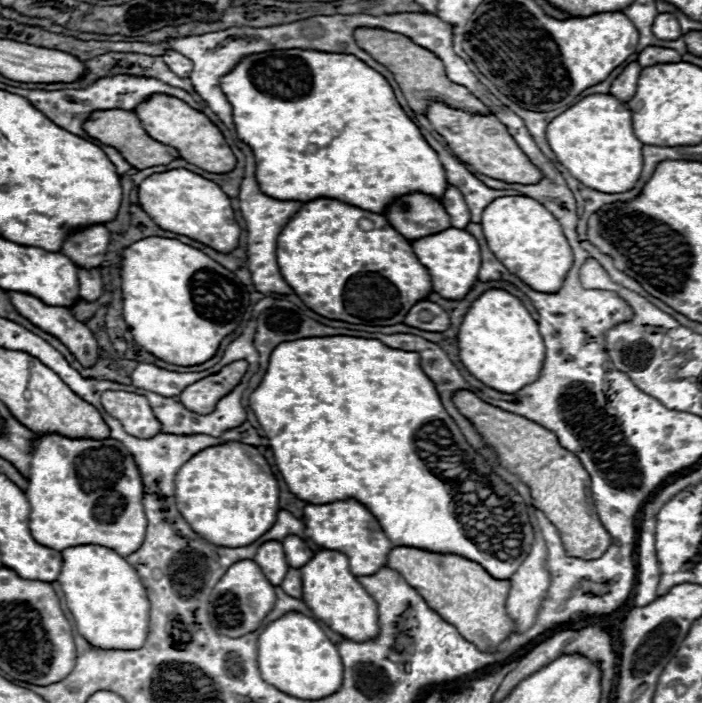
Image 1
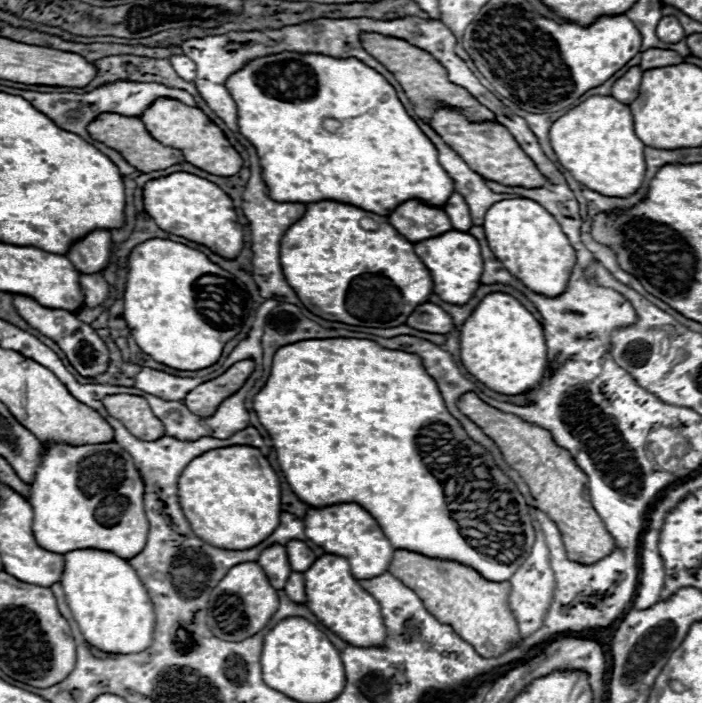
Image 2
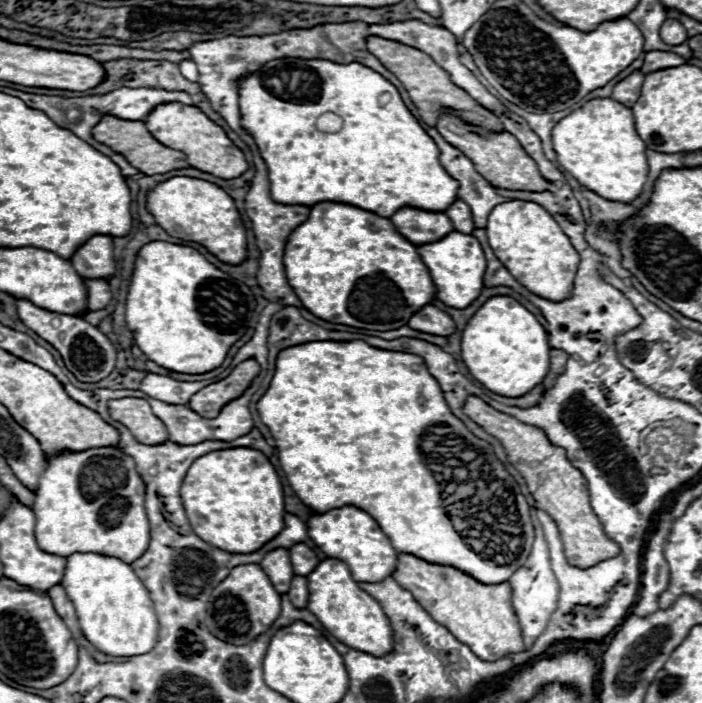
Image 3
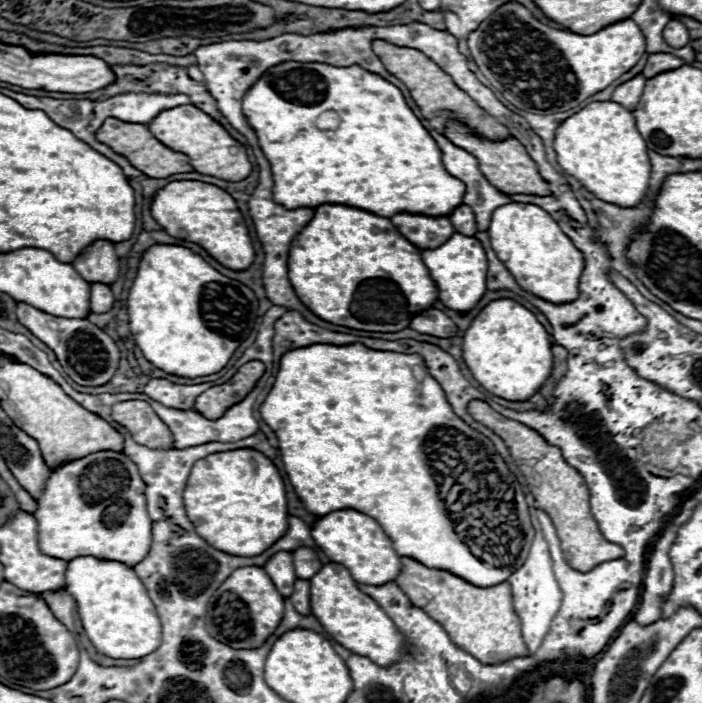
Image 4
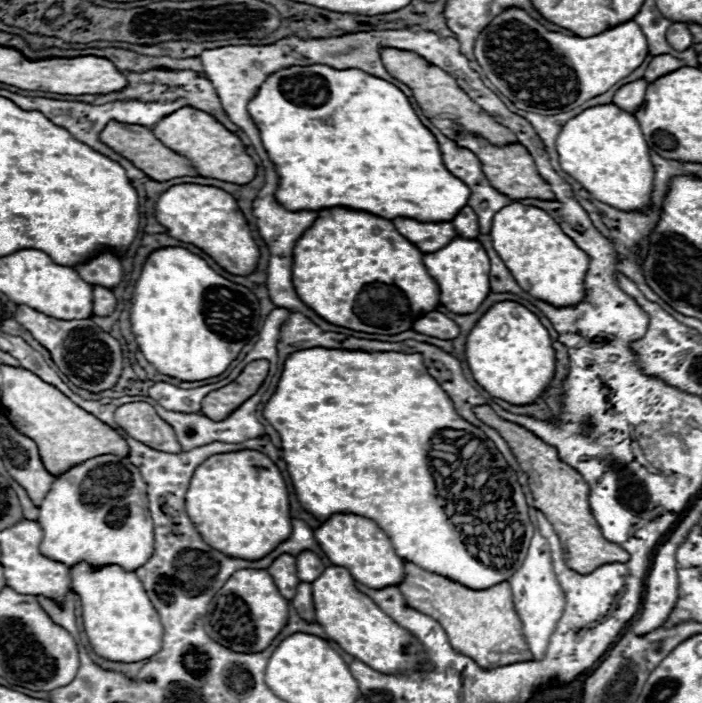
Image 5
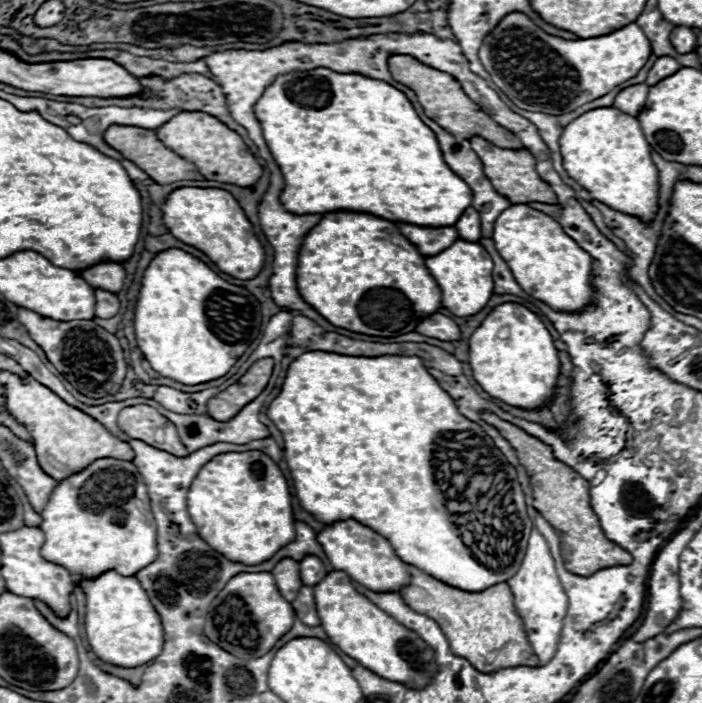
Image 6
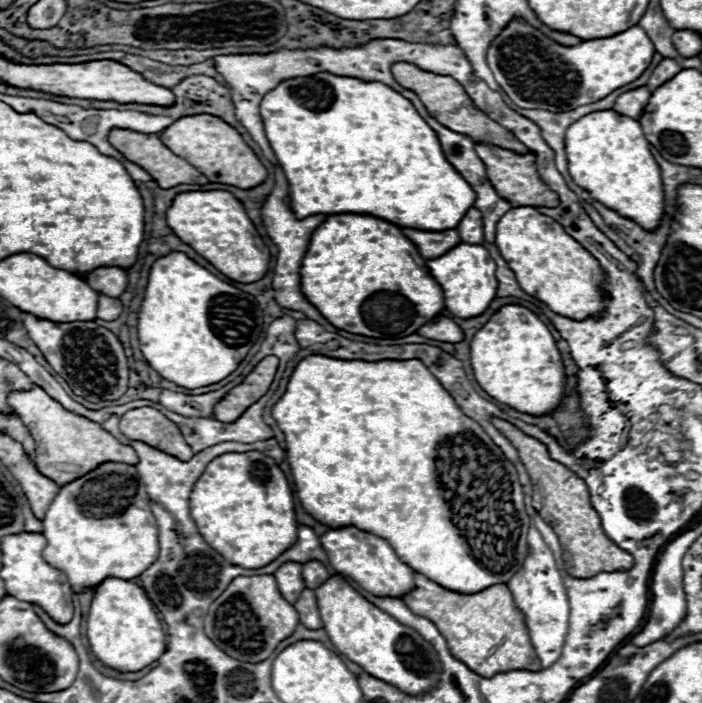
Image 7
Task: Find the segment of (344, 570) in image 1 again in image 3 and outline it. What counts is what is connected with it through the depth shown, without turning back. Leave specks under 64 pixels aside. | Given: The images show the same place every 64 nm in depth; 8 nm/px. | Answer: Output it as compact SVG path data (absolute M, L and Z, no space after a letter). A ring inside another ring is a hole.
M322 560L308 578L308 610L318 618L318 622L336 636L342 644L352 650L368 652L374 656L386 656L394 650L394 632L390 620L382 612L380 604L358 588L348 566L342 560Z

